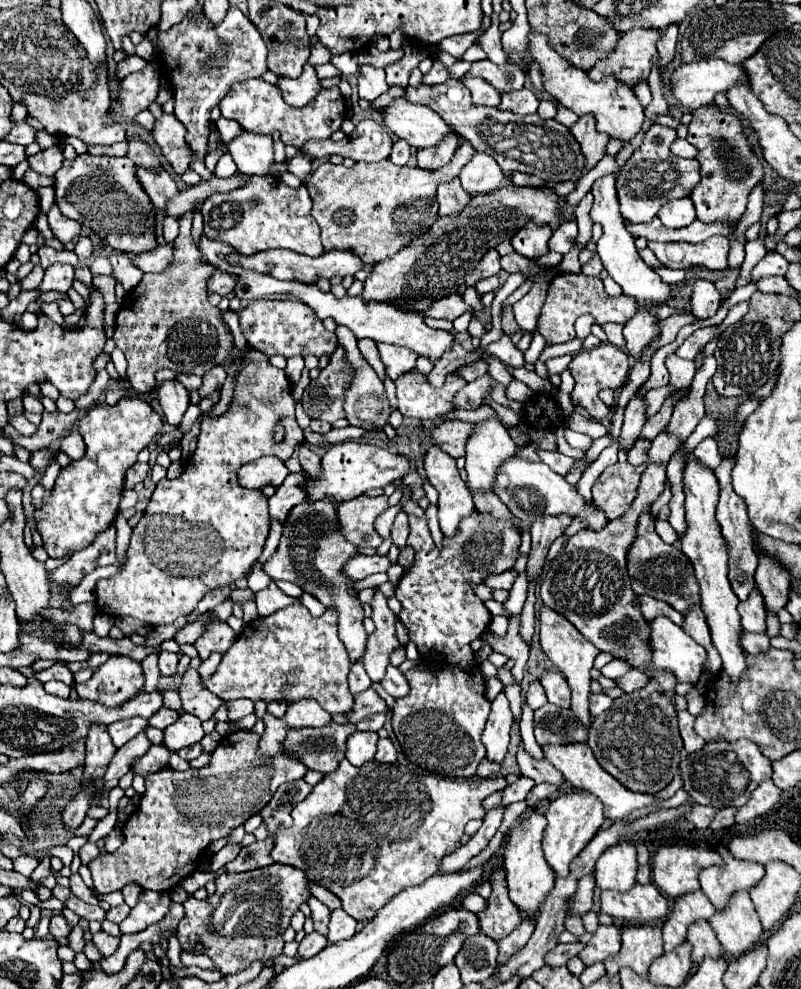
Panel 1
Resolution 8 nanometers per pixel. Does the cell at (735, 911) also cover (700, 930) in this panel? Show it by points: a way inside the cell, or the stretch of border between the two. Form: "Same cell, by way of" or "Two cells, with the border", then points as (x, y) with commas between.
Two cells, with the border (708, 920), (709, 925), (711, 925), (713, 931), (716, 933), (717, 939), (721, 942), (723, 955)

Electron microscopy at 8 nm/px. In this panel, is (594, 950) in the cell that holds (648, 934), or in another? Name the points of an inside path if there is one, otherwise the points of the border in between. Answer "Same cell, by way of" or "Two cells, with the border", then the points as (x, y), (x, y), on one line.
Two cells, with the border (604, 962), (605, 959), (608, 959), (610, 956), (617, 955), (617, 953), (620, 951), (620, 927)

